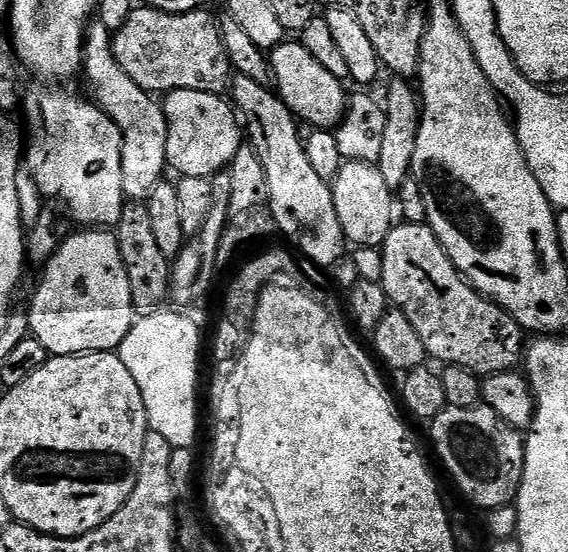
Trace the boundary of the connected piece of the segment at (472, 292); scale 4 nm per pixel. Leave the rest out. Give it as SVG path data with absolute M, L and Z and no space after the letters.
M410 223L396 224L383 240L381 252L383 254L383 290L387 293L387 300L396 309L400 309L413 323L413 331L421 335L421 343L425 343L428 358L443 361L444 366L460 365L469 371L480 375L492 373L506 373L514 370L520 364L525 353L525 330L506 313L501 306L488 301L482 293L478 293L462 273L457 271L449 255L441 247L437 235L430 225L412 225Z

